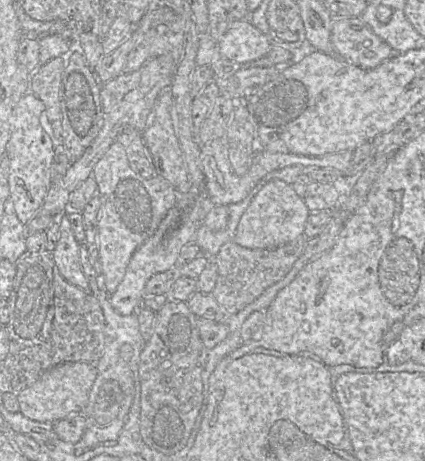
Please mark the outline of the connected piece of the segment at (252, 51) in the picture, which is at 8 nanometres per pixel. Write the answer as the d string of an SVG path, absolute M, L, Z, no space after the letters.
M232 19L217 40L220 53L228 60L246 63L264 57L273 47L266 34L259 31L249 19Z

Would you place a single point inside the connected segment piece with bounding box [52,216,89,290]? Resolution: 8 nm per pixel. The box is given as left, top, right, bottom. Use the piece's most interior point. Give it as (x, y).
(67, 253)

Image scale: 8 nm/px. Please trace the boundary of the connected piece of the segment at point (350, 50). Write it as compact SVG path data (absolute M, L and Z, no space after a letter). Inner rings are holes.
M334 17L331 42L338 58L366 70L398 54L360 17Z

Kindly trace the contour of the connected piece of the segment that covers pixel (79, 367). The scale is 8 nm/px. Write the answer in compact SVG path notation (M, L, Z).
M71 362L57 365L43 373L31 386L17 394L19 412L39 422L55 423L86 406L97 368L93 362Z

